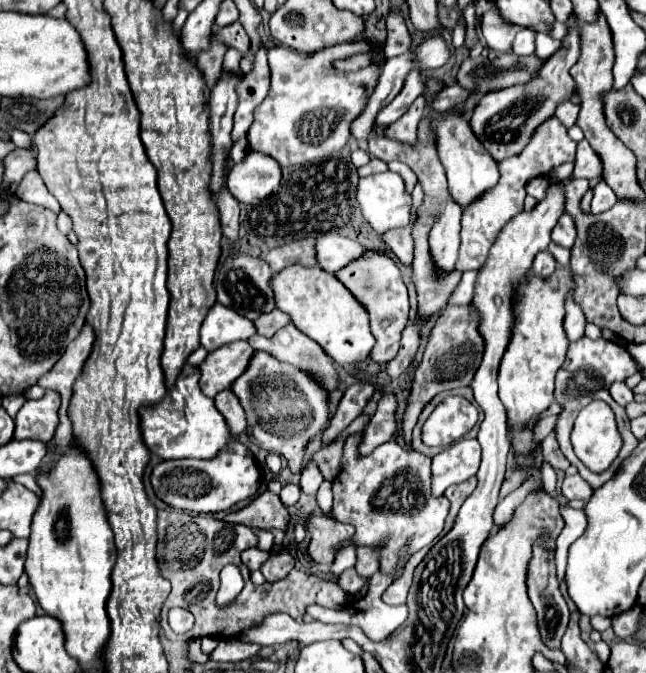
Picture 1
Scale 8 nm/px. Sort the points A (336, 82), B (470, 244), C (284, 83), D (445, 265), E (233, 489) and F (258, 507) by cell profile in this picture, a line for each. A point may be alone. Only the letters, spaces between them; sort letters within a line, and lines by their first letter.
A C
B
D
E
F

